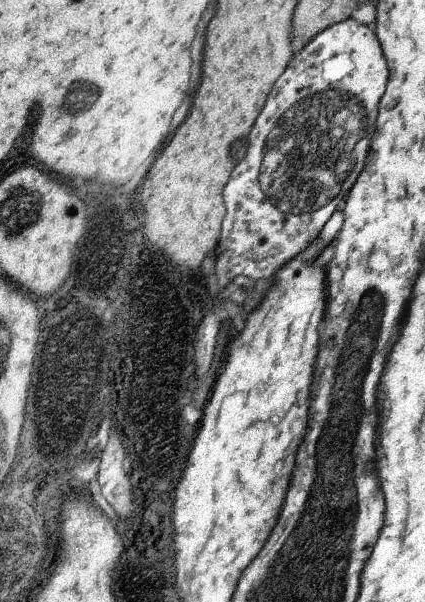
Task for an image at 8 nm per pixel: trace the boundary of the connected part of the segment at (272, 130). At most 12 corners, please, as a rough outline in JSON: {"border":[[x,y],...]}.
{"border":[[324,29],[278,77],[222,193],[222,295],[320,235],[388,69]]}

